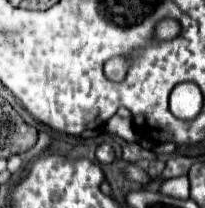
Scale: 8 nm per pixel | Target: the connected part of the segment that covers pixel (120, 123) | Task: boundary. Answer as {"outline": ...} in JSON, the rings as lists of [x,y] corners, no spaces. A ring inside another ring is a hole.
{"outline":[[[114,115],[108,123],[106,123],[106,131],[122,137],[124,141],[132,143],[132,119],[124,119],[120,115]]]}

